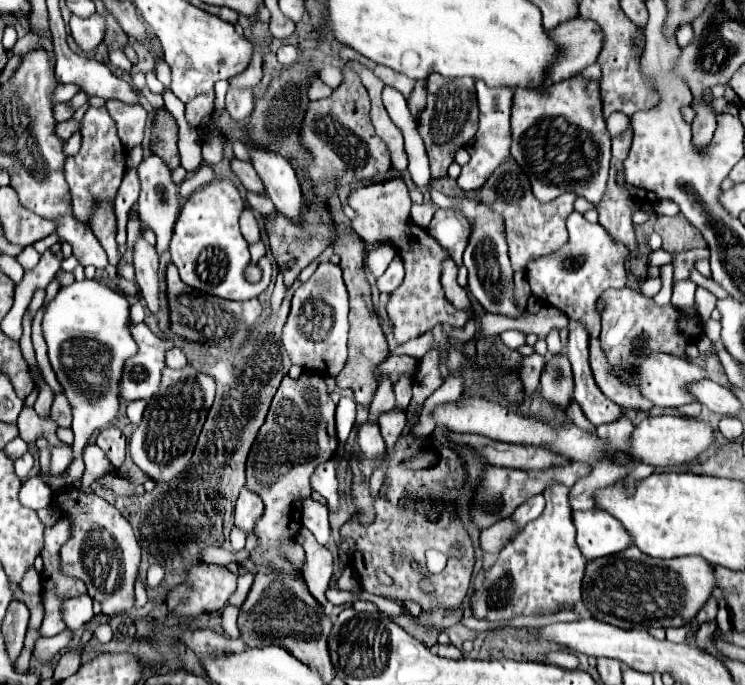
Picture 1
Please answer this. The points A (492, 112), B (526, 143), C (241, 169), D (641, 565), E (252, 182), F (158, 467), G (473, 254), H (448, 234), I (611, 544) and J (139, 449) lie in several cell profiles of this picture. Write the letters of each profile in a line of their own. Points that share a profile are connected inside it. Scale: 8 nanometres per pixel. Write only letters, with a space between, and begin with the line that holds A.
A
B
C E
D
F J
G
H
I

